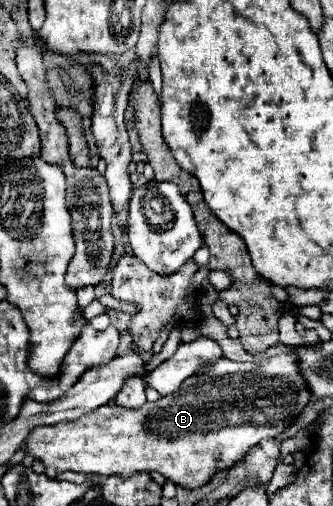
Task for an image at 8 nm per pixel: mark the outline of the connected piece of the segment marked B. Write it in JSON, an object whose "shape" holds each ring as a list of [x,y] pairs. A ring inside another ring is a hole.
{"shape":[[[292,354],[244,364],[220,358],[206,374],[190,376],[176,394],[158,402],[146,402],[136,410],[106,404],[76,422],[34,428],[22,450],[40,460],[50,478],[66,470],[124,478],[136,472],[160,472],[174,484],[194,490],[208,484],[216,472],[230,470],[264,438],[284,432],[310,398]]]}

